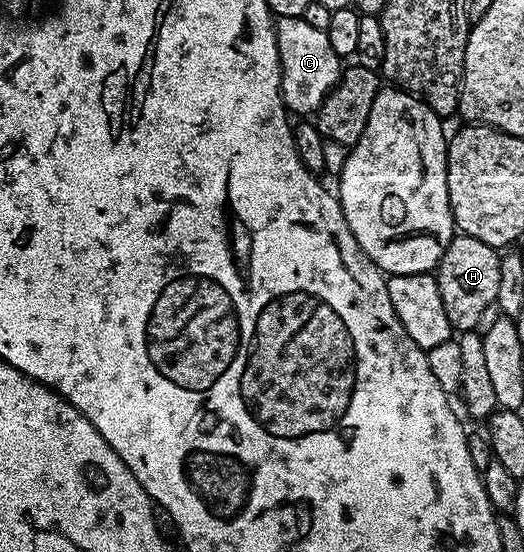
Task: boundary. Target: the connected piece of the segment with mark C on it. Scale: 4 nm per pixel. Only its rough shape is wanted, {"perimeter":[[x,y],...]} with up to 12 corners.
{"perimeter":[[277,17],[287,113],[317,113],[342,76],[328,34]]}

